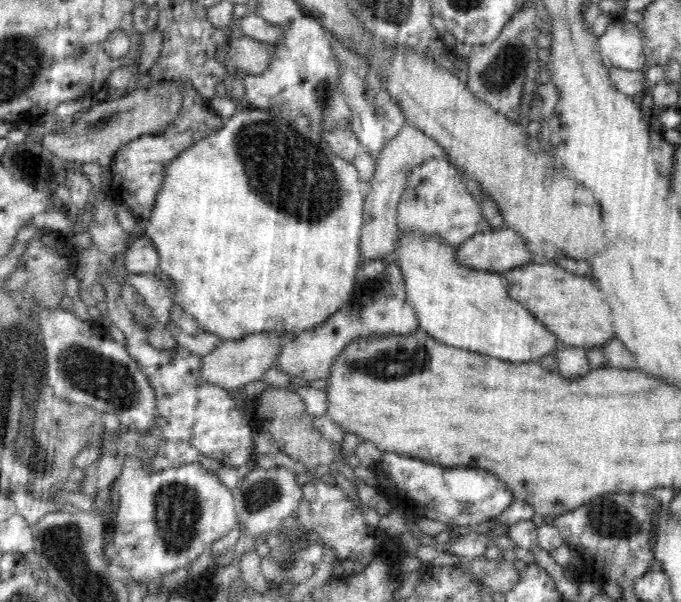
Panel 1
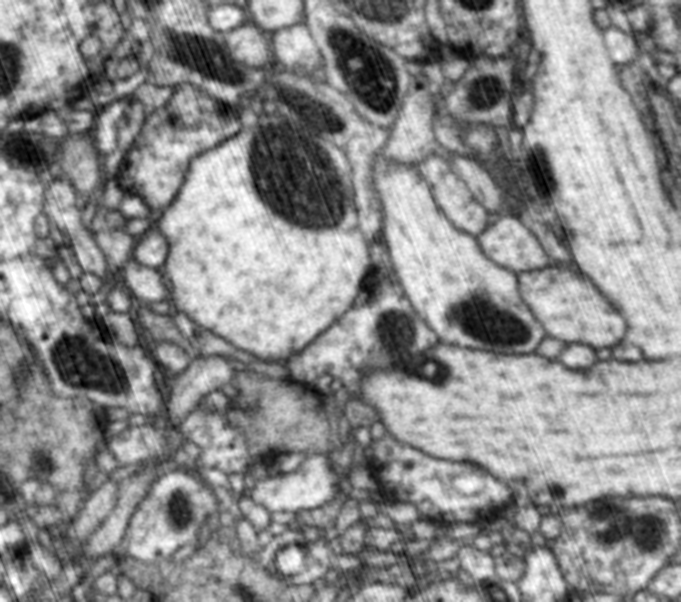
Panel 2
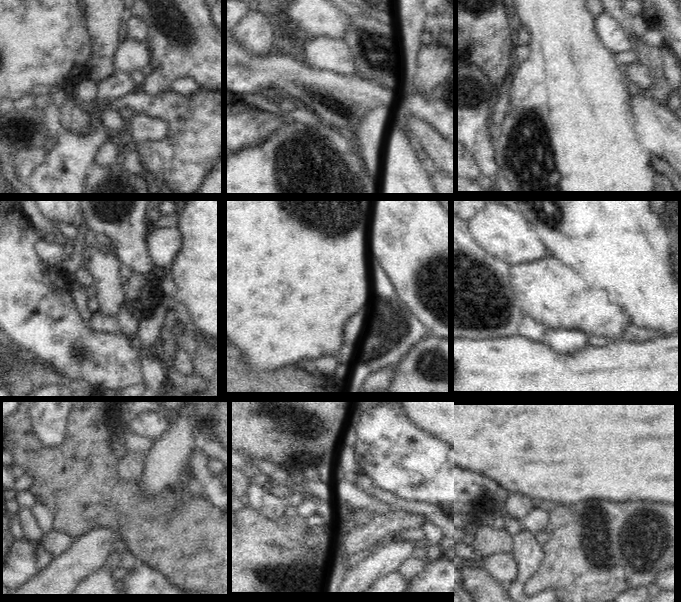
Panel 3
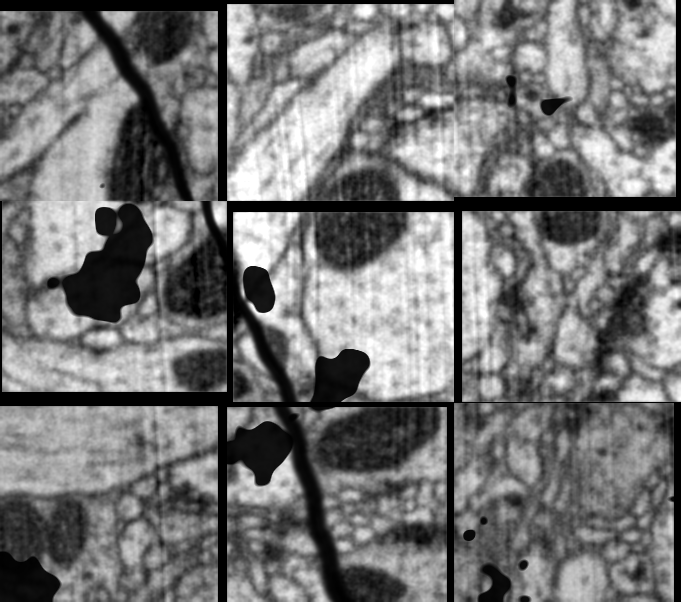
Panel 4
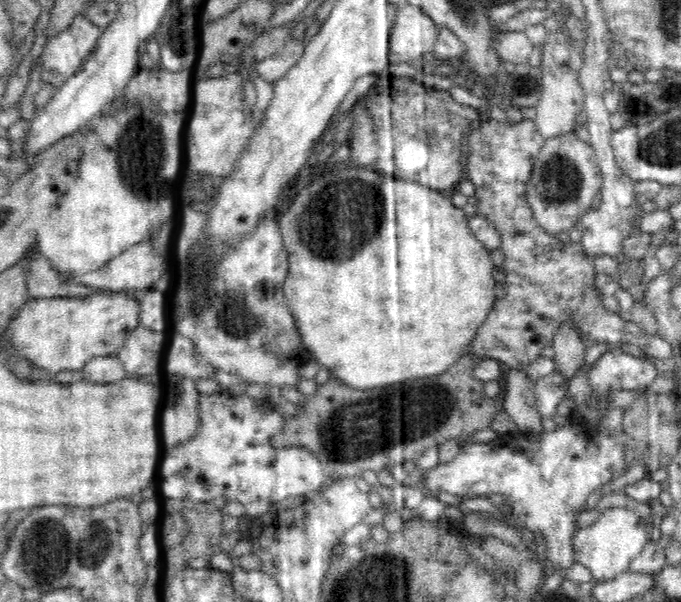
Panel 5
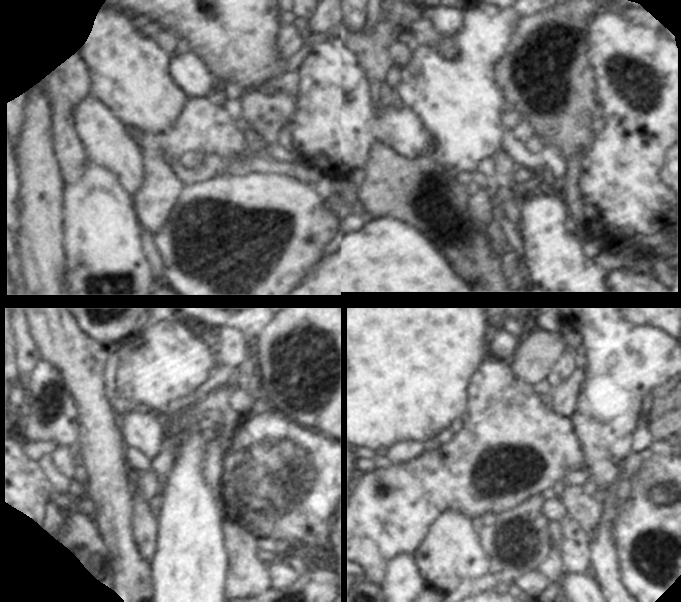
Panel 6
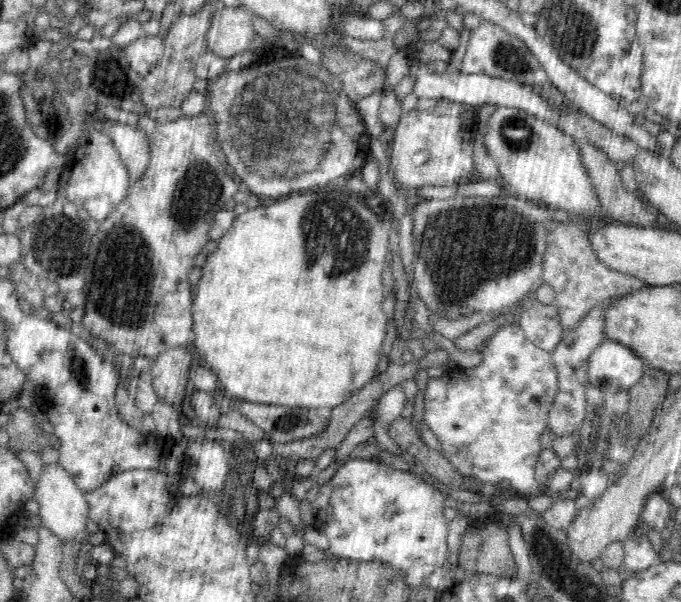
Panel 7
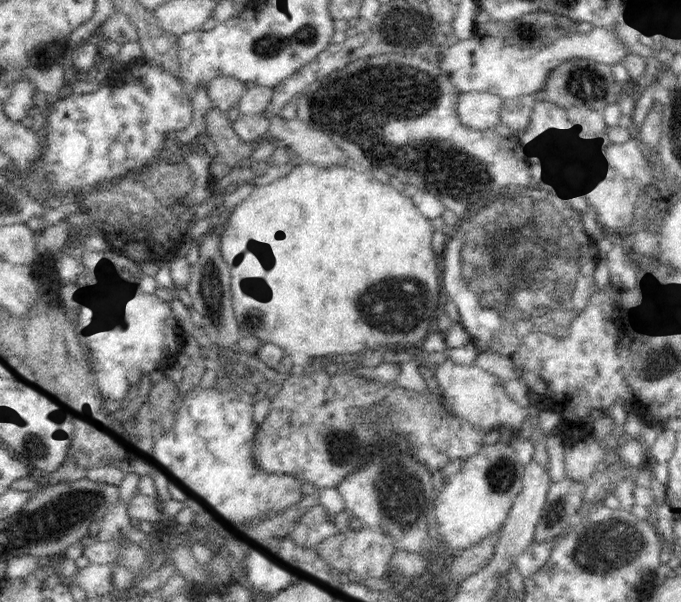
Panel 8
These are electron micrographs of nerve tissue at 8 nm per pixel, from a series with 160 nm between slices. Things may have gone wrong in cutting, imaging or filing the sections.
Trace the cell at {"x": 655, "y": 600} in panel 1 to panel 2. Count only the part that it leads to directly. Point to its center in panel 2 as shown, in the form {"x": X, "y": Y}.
{"x": 673, "y": 580}

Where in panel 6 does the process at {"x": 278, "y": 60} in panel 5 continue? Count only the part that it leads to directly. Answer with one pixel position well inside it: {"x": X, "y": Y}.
{"x": 143, "y": 430}

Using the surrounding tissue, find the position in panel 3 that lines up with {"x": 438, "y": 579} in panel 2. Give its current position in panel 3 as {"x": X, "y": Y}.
{"x": 432, "y": 567}

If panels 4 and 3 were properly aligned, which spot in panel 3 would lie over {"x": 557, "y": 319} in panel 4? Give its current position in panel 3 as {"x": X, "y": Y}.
{"x": 123, "y": 302}

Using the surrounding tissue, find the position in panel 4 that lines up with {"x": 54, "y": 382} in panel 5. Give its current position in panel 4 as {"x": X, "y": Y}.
{"x": 47, "y": 352}

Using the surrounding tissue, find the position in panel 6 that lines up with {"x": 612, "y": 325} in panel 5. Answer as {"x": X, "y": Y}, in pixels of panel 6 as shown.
{"x": 578, "y": 462}

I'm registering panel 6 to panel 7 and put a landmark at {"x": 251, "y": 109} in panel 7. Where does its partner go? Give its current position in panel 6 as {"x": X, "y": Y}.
{"x": 284, "y": 510}

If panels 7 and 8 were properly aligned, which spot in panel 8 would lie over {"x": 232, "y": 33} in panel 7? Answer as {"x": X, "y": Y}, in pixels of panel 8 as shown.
{"x": 611, "y": 209}

